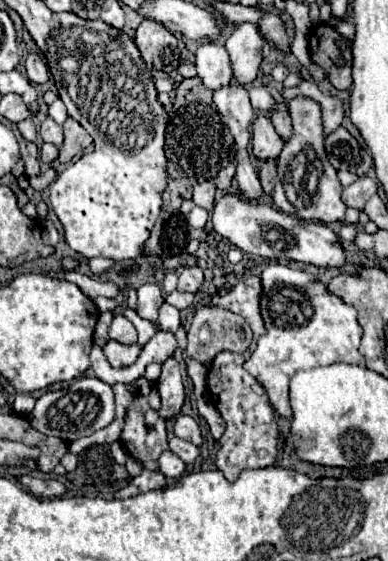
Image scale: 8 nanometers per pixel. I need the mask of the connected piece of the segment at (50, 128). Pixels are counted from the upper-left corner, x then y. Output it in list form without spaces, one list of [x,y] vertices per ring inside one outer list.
[[[47,117],[47,119],[41,123],[39,135],[43,137],[45,143],[53,143],[53,145],[57,145],[57,147],[61,147],[61,143],[63,143],[63,129],[61,129],[61,125],[57,125],[51,117]]]

